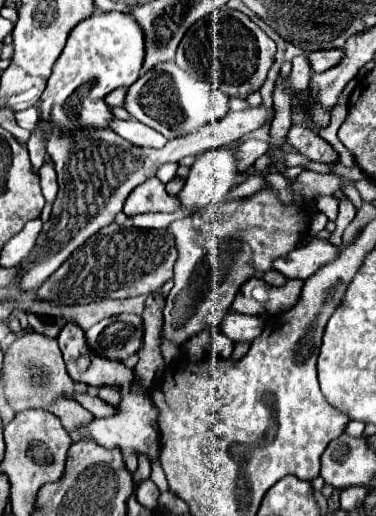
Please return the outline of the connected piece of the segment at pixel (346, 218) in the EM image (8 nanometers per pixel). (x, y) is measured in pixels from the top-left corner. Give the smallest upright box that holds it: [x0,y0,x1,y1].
[329,198,356,246]

